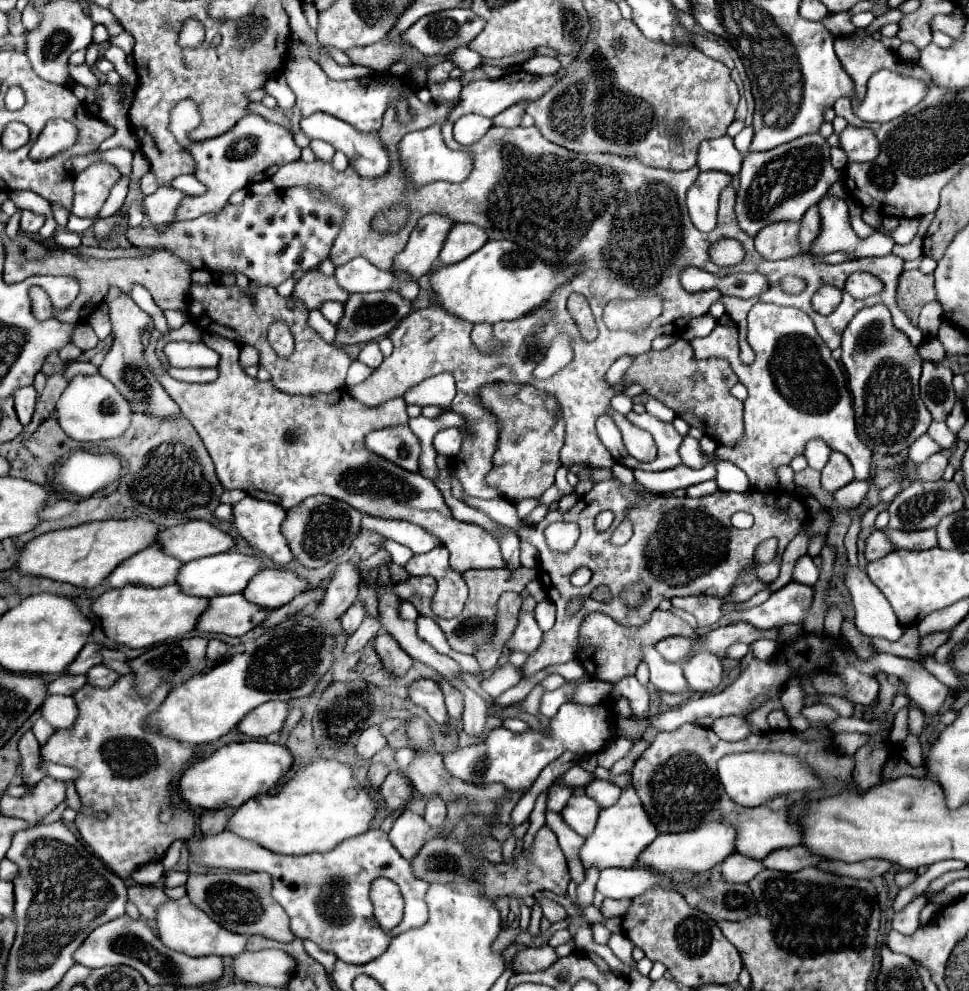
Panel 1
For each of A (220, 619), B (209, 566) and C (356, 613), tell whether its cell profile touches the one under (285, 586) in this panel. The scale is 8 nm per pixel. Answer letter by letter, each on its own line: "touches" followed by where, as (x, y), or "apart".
A: touches (253, 603)
B: touches (249, 579)
C: apart

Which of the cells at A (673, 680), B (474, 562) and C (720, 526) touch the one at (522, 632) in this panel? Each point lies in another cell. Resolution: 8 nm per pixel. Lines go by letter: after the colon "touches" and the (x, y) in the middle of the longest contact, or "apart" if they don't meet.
A: apart
B: apart
C: touches (539, 645)

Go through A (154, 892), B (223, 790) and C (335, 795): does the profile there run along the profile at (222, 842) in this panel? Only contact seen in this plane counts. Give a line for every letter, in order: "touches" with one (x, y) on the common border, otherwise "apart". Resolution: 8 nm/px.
A: apart
B: apart
C: touches (292, 854)

